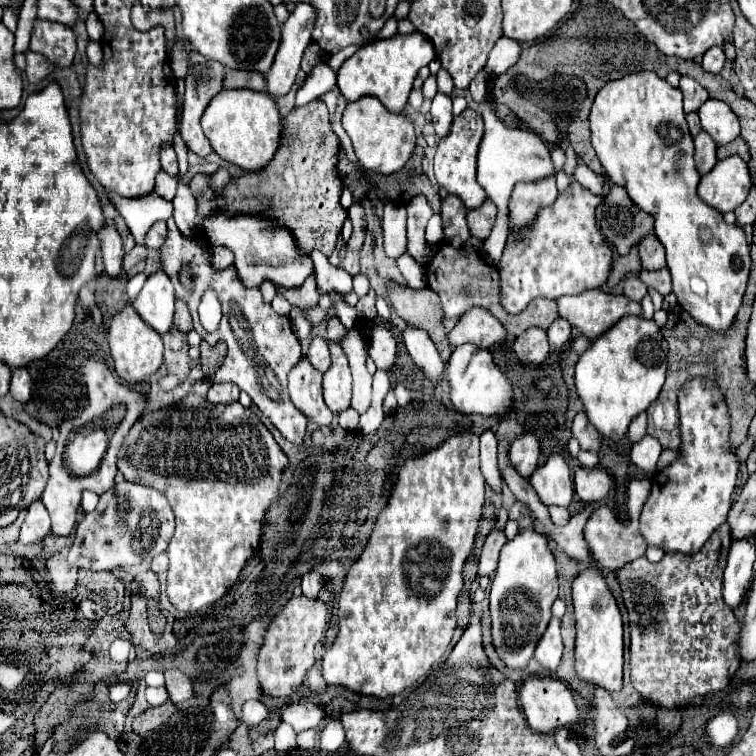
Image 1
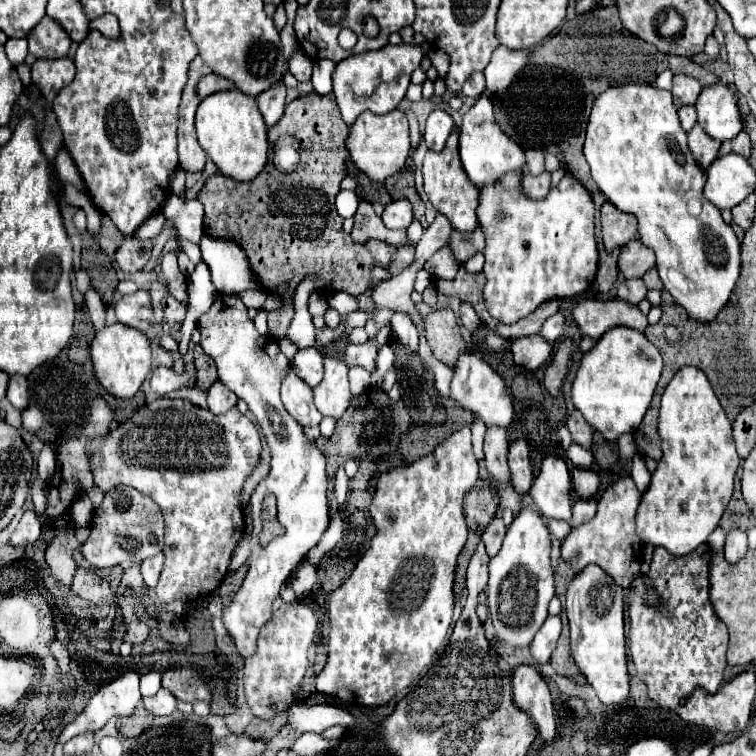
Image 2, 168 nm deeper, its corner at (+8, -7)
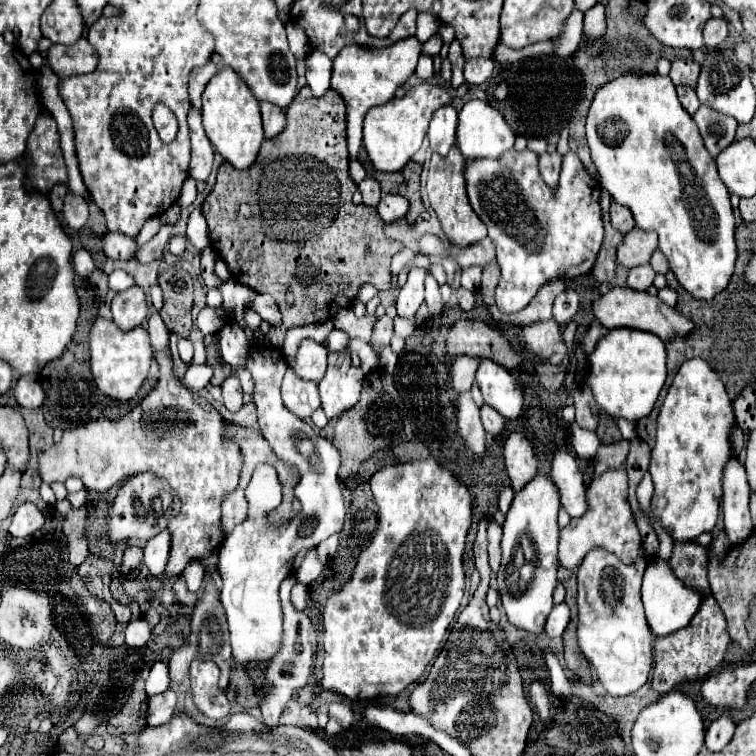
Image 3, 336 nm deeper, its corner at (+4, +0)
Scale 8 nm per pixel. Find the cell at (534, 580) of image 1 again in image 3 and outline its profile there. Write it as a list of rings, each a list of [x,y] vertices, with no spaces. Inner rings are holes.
[[[536,475],[522,491],[514,495],[502,527],[502,565],[498,569],[500,601],[512,625],[536,635],[544,631],[548,613],[554,607],[552,593],[558,583],[558,511],[558,487],[554,487],[550,475]]]

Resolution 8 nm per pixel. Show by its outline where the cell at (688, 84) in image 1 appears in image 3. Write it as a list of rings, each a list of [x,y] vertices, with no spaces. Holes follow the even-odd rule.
[[[676,59],[672,61],[672,69],[670,69],[670,79],[674,85],[688,85],[688,87],[696,87],[698,81],[698,73],[700,73],[700,65],[696,61],[684,61],[684,59]]]

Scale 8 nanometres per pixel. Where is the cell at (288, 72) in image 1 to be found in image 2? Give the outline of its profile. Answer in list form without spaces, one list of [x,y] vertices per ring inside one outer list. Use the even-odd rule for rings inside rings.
[[[278,82],[278,86],[270,86],[270,90],[264,90],[256,100],[258,100],[258,108],[264,116],[264,122],[268,126],[274,126],[282,114],[284,114],[284,108],[286,108],[286,86],[284,82]]]

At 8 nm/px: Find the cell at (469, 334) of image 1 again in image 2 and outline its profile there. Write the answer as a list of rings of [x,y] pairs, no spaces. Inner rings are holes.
[[[460,304],[460,322],[462,322],[462,326],[472,334],[472,332],[476,332],[478,328],[480,328],[480,318],[476,316],[476,312],[474,312],[474,308],[470,306],[470,304]]]

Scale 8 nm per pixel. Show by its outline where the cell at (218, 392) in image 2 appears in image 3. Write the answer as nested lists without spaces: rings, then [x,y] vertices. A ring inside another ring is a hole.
[[[230,375],[222,383],[222,393],[224,393],[224,405],[226,405],[226,409],[232,411],[232,413],[240,411],[240,407],[244,405],[244,401],[242,401],[244,393],[242,393],[242,387],[240,387],[240,381],[238,381],[236,375]]]

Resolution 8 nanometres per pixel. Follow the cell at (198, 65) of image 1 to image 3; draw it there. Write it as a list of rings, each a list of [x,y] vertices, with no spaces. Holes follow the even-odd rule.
[[[190,109],[188,113],[188,125],[190,125],[190,141],[192,141],[192,161],[190,161],[190,177],[196,181],[206,181],[212,169],[212,157],[214,149],[210,139],[204,133],[202,127],[202,115],[196,109]]]

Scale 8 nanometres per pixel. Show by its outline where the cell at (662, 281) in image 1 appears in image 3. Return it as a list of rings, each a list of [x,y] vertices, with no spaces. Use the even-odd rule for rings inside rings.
[[[656,249],[654,251],[654,255],[652,255],[652,259],[650,259],[650,265],[652,265],[652,269],[656,271],[656,273],[666,273],[668,271],[668,261],[666,261],[666,257],[662,255],[662,251],[660,249]]]

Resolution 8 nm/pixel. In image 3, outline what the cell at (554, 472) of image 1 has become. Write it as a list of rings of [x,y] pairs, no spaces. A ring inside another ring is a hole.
[[[558,451],[552,461],[550,477],[560,489],[562,507],[570,513],[570,517],[582,517],[588,509],[586,485],[574,457],[566,451]]]

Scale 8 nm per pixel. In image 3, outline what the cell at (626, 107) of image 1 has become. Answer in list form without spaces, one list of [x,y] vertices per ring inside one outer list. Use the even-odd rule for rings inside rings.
[[[622,75],[600,87],[588,111],[586,137],[602,189],[608,191],[616,203],[632,211],[636,227],[658,233],[660,251],[666,255],[678,283],[694,299],[714,299],[714,295],[724,291],[736,261],[736,223],[730,193],[718,177],[716,161],[706,151],[696,123],[680,105],[670,77]]]

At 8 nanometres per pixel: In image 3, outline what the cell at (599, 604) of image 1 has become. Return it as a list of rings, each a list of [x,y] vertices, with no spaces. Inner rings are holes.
[[[592,549],[582,559],[578,579],[578,643],[586,659],[596,667],[604,689],[614,697],[638,691],[650,677],[652,669],[652,633],[644,619],[640,599],[642,575],[650,563],[650,555],[640,549],[640,557],[632,565],[622,563],[604,549]]]

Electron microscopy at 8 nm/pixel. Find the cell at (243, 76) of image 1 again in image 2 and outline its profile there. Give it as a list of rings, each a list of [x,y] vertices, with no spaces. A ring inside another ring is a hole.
[[[208,74],[206,78],[202,78],[202,80],[198,82],[198,96],[200,96],[200,98],[206,98],[206,96],[210,96],[210,94],[214,94],[214,92],[232,90],[232,88],[236,88],[234,82],[222,78],[222,76],[218,76],[218,74]]]

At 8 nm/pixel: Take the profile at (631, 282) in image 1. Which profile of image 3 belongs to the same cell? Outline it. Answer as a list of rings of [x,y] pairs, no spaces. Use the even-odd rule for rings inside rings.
[[[648,263],[640,265],[640,267],[634,267],[628,273],[628,287],[634,289],[634,291],[646,291],[654,283],[654,275],[656,273]]]

